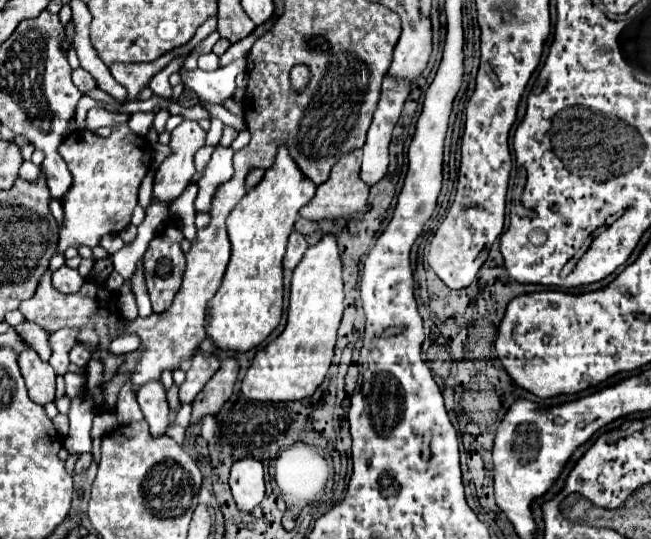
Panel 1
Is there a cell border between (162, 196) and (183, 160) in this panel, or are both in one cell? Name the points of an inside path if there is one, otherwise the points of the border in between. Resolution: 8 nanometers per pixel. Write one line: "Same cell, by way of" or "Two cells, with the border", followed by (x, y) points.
Same cell, by way of (168, 176)

